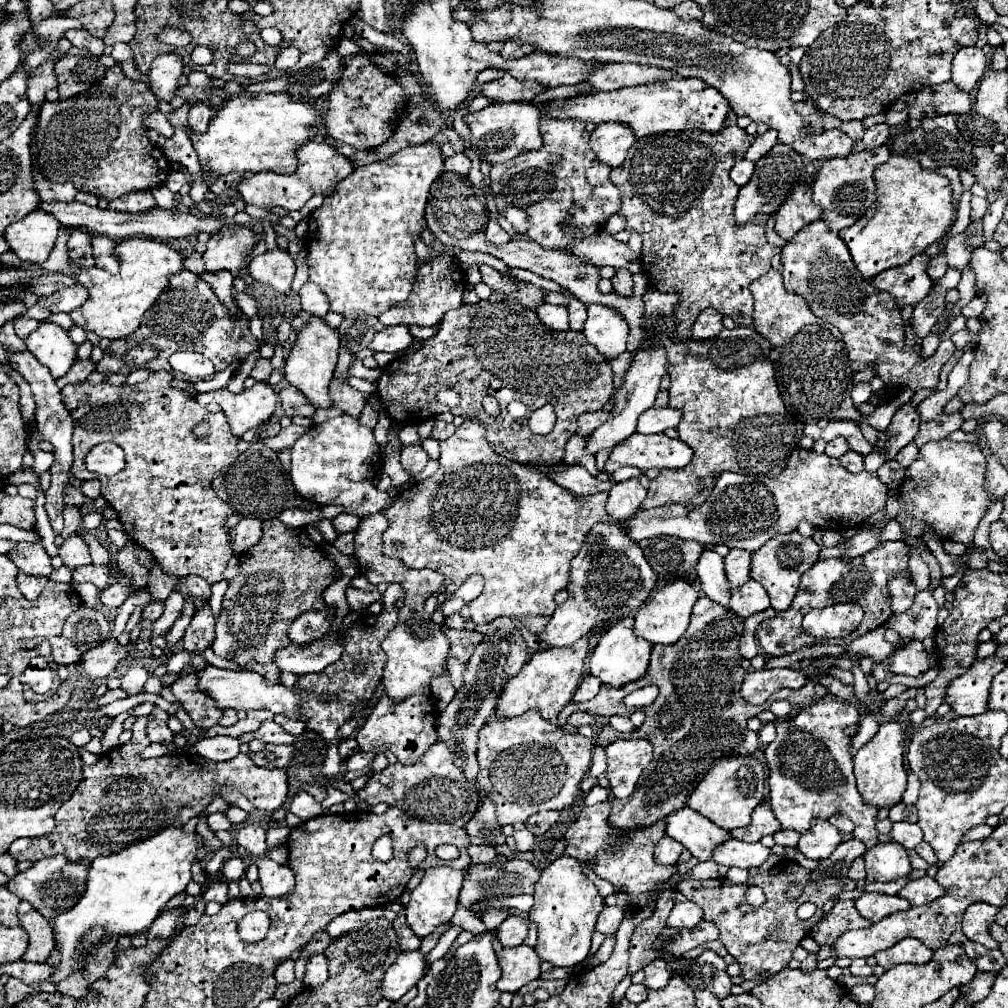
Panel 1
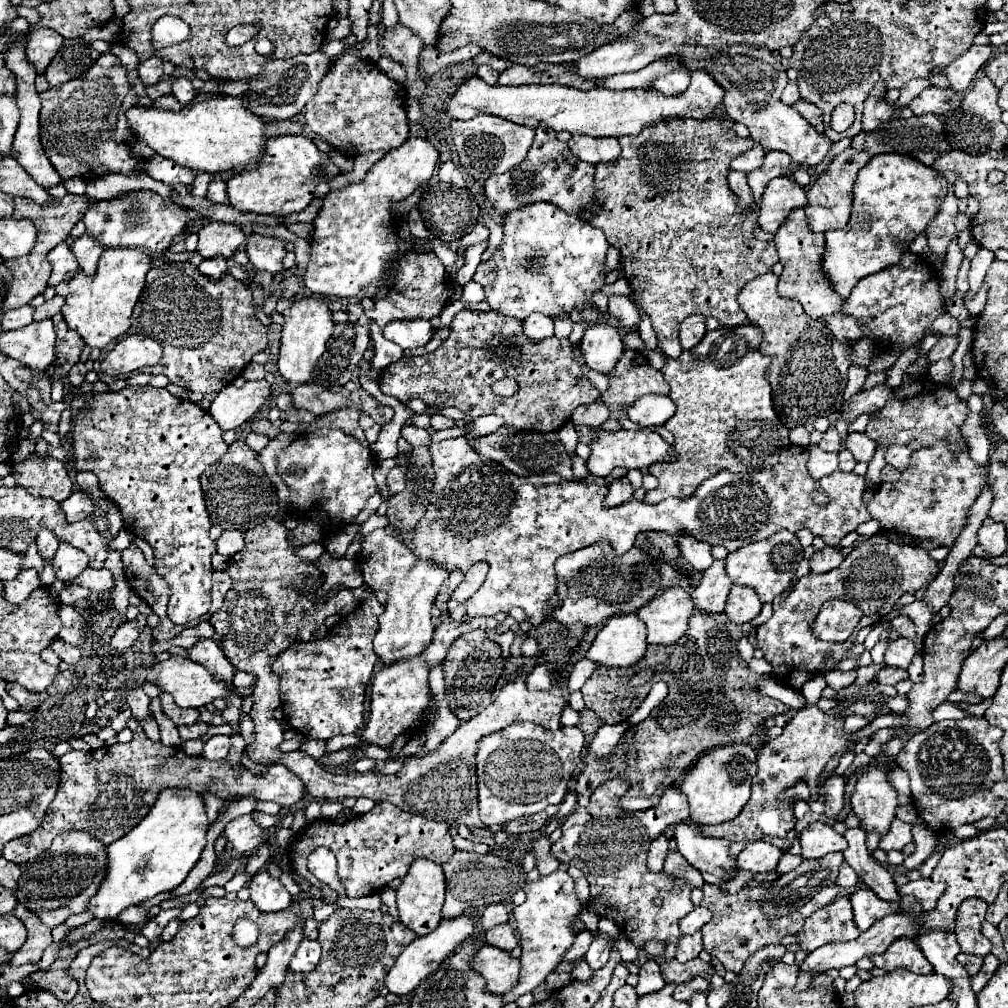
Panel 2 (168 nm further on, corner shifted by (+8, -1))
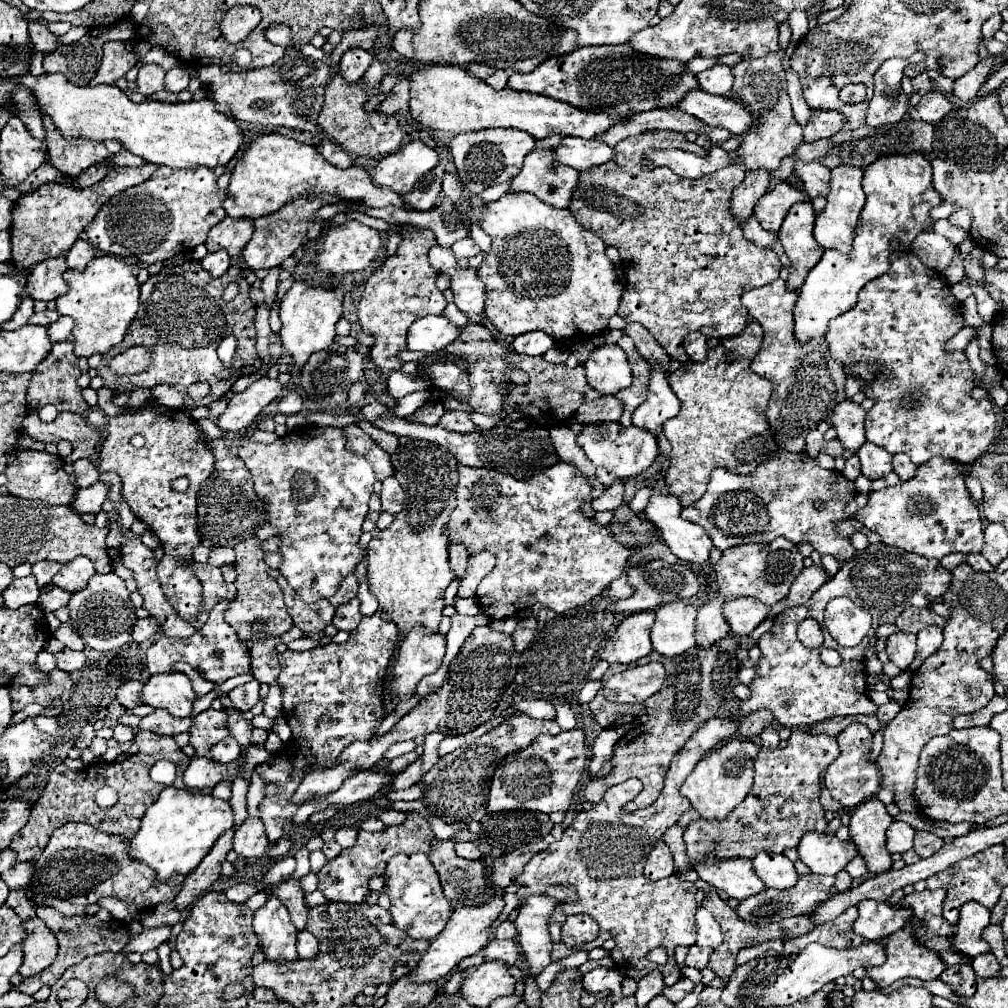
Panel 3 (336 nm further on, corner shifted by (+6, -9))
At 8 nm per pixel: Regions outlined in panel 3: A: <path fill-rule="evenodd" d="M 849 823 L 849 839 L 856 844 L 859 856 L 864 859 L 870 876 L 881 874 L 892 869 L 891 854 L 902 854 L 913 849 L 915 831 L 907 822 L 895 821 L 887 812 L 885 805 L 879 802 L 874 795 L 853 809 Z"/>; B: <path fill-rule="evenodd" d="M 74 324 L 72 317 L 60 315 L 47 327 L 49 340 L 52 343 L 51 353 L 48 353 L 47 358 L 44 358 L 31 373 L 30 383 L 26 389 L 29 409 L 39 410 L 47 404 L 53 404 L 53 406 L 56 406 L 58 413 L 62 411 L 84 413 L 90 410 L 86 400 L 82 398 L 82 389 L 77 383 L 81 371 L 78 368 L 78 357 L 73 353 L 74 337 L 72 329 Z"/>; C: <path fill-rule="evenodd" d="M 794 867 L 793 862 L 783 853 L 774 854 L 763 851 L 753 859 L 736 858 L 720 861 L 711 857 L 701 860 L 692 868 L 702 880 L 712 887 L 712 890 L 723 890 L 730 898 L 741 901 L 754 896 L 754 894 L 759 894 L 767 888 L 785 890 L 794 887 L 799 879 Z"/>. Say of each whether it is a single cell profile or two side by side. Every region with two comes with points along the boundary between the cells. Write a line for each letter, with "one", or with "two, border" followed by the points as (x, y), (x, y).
A: two, border (895, 821), (885, 830), (885, 847), (891, 853)
B: one
C: two, border (751, 859), (755, 872), (767, 887)

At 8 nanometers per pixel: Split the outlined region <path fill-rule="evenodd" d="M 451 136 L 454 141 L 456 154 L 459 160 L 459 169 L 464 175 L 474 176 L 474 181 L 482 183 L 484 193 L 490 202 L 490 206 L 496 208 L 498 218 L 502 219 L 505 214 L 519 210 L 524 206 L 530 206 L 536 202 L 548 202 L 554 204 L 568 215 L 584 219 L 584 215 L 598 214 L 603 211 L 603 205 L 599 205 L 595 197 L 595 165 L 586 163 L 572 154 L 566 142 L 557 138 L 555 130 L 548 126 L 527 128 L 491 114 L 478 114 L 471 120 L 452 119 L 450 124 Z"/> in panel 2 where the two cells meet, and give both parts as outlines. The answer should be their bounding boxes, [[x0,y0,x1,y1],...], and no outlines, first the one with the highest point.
[[451,114,535,183],[482,126,603,219]]

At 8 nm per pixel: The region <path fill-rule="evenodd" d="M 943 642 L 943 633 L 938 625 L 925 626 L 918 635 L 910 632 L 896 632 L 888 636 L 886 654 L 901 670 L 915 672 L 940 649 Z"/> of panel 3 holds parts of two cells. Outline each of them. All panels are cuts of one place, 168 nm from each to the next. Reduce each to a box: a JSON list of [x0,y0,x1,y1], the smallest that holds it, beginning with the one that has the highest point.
[[909,625,943,672],[886,632,917,671]]

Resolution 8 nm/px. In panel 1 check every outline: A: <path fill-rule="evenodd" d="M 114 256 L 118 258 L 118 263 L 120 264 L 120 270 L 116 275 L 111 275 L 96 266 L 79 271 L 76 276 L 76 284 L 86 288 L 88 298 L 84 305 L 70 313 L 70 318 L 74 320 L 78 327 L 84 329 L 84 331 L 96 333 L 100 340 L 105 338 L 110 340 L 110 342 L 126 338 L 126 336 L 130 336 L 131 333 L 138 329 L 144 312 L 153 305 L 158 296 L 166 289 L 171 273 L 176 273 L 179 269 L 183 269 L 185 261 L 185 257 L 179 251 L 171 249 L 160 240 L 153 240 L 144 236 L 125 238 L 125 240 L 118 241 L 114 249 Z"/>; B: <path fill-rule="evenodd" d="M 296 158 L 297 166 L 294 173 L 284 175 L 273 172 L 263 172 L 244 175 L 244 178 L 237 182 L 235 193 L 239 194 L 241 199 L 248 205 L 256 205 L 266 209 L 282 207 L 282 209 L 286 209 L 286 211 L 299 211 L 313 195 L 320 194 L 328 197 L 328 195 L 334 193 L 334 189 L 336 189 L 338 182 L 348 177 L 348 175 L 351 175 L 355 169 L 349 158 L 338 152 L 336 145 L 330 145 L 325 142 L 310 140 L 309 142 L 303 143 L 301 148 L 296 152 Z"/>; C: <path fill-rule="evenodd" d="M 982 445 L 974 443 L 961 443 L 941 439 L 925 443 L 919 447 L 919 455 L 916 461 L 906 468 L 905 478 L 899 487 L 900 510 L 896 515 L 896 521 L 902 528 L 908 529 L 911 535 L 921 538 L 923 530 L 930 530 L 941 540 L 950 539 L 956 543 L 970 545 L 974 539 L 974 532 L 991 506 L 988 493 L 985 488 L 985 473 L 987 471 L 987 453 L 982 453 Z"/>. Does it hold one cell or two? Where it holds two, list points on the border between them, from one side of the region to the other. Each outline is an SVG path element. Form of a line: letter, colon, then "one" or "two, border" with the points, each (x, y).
A: one
B: one
C: one

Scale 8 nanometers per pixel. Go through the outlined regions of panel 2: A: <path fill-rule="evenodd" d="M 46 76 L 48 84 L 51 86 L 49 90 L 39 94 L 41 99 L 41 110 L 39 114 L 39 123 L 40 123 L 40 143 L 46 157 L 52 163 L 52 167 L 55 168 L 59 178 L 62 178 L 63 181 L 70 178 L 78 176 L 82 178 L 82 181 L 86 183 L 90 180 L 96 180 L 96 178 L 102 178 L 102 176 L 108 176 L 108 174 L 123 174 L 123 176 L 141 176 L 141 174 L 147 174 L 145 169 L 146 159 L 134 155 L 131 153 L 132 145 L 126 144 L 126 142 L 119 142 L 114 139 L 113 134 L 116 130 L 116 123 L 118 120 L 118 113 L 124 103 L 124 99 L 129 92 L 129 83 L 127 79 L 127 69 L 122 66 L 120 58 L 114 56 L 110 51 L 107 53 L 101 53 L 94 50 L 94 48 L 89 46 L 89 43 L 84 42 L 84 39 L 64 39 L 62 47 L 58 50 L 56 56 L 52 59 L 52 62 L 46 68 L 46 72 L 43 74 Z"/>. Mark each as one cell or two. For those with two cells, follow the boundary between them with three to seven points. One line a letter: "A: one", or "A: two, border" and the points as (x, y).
A: two, border (101, 53), (95, 62), (83, 73), (64, 83), (51, 87)

